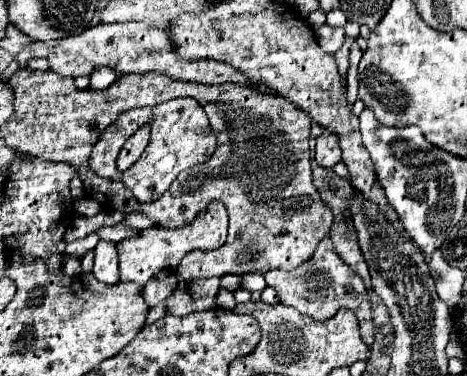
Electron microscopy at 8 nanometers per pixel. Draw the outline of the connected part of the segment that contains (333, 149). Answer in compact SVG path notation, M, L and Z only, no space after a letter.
M323 130L323 134L317 138L317 144L315 144L315 160L319 166L325 166L325 168L331 168L341 160L337 134L333 134L331 130Z

